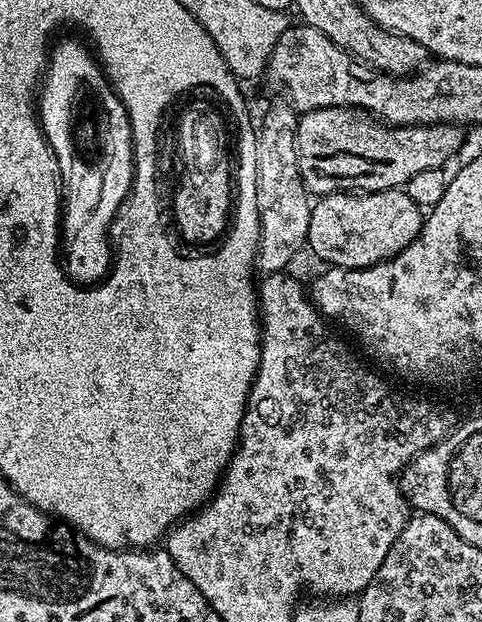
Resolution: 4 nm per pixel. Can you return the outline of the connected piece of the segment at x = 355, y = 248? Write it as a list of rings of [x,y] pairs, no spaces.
[[[383,190],[382,192],[370,192],[362,194],[359,192],[341,192],[339,194],[325,194],[317,197],[312,203],[312,211],[310,212],[310,232],[308,233],[307,249],[313,250],[318,257],[328,266],[340,266],[343,270],[357,270],[358,268],[366,268],[373,266],[379,262],[385,262],[387,258],[393,258],[398,252],[402,252],[406,247],[418,236],[418,232],[424,227],[425,211],[418,204],[414,204],[414,200],[410,200],[410,196],[403,190]]]

